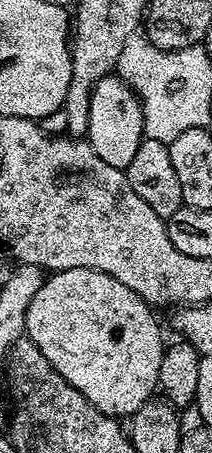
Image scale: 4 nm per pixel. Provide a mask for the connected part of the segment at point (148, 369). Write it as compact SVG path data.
M75 267L74 269L58 269L50 272L46 276L45 281L39 287L39 291L35 291L35 299L31 299L31 303L27 307L27 319L25 320L25 333L32 339L55 371L59 373L72 387L82 393L90 403L98 409L99 412L107 414L107 416L116 419L129 419L133 413L139 411L144 403L158 392L159 386L159 363L163 359L166 346L161 345L161 329L157 326L157 317L154 310L139 295L135 295L135 291L131 291L131 287L123 287L123 283L119 283L119 279L115 279L111 275L107 275L103 271L95 271L87 267Z

